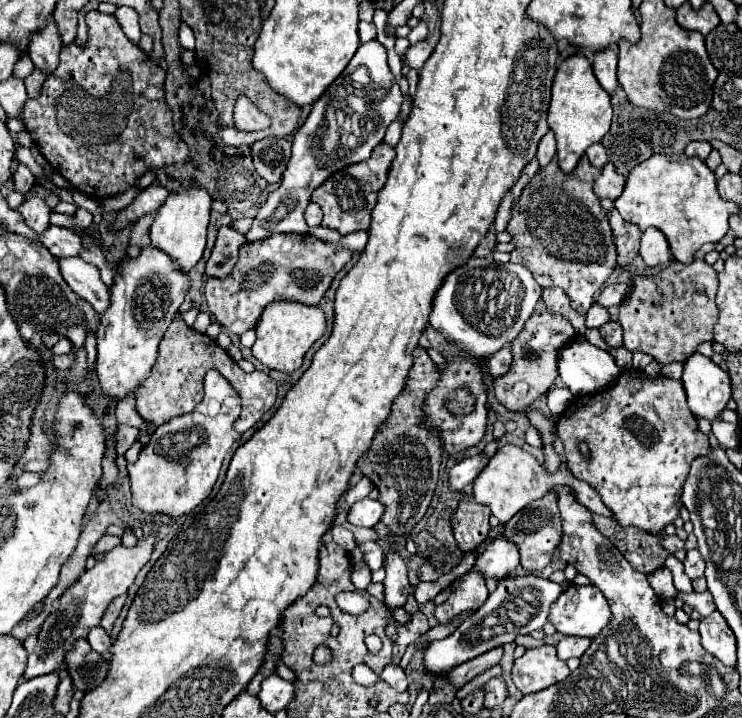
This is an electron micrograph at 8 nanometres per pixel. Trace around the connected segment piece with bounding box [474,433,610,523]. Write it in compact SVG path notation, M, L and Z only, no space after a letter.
M557 433L553 435L555 438L554 448L563 460L560 469L558 469L556 473L548 473L548 471L536 461L536 457L532 457L528 451L524 451L524 449L520 449L520 447L516 447L516 445L504 445L504 447L500 447L500 449L496 451L496 455L490 459L488 467L476 477L476 481L474 481L474 499L476 499L478 503L490 507L492 515L494 515L500 523L506 523L506 521L508 521L512 515L516 515L522 507L526 507L526 505L530 505L532 501L544 497L544 495L546 495L550 489L554 489L554 487L566 487L566 489L572 491L572 495L576 497L576 501L582 503L584 507L588 507L590 511L594 511L594 513L598 513L598 515L610 515L610 511L606 509L606 505L602 503L602 499L596 495L596 491L594 491L588 483L576 479L576 477L570 473L562 441Z

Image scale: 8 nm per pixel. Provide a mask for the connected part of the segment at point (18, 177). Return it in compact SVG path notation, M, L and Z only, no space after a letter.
M18 163L16 171L14 171L14 187L18 191L22 191L22 193L26 193L26 191L30 191L34 187L34 175L24 163Z

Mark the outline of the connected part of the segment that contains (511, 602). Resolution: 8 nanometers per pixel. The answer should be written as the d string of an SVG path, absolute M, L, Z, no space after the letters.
M524 575L524 577L512 577L510 583L498 583L498 589L490 593L488 601L478 609L478 613L464 621L450 637L432 641L422 649L424 669L432 677L446 675L454 667L486 653L492 647L500 647L504 643L514 641L518 635L528 635L534 629L542 629L550 611L550 605L558 599L558 595L564 589L550 581L536 575Z

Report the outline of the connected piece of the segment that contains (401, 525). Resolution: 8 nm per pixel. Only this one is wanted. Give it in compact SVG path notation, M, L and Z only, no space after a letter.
M416 347L414 365L408 375L406 389L392 403L392 413L388 421L376 433L372 447L366 457L358 461L358 467L380 491L380 501L386 505L382 523L394 535L410 535L414 525L424 517L438 483L438 471L442 463L438 431L426 425L424 419L424 399L440 383L440 371L428 357L426 349Z

